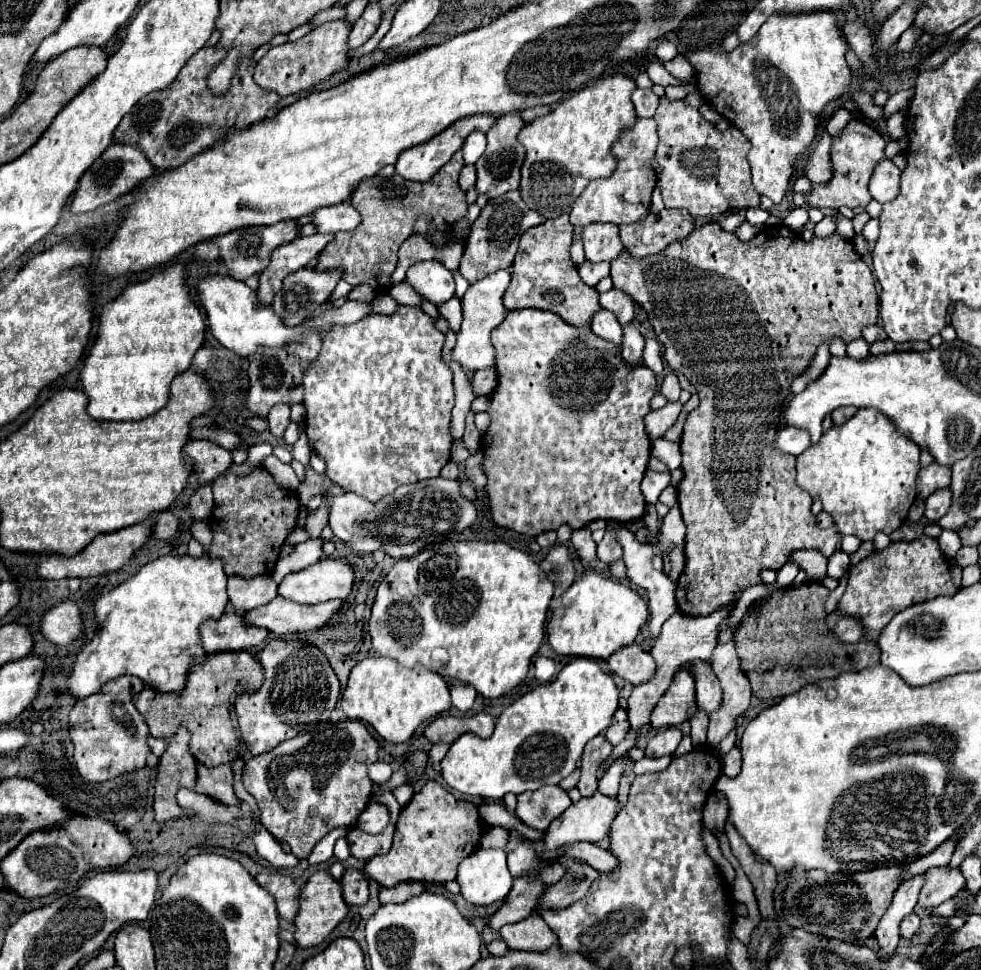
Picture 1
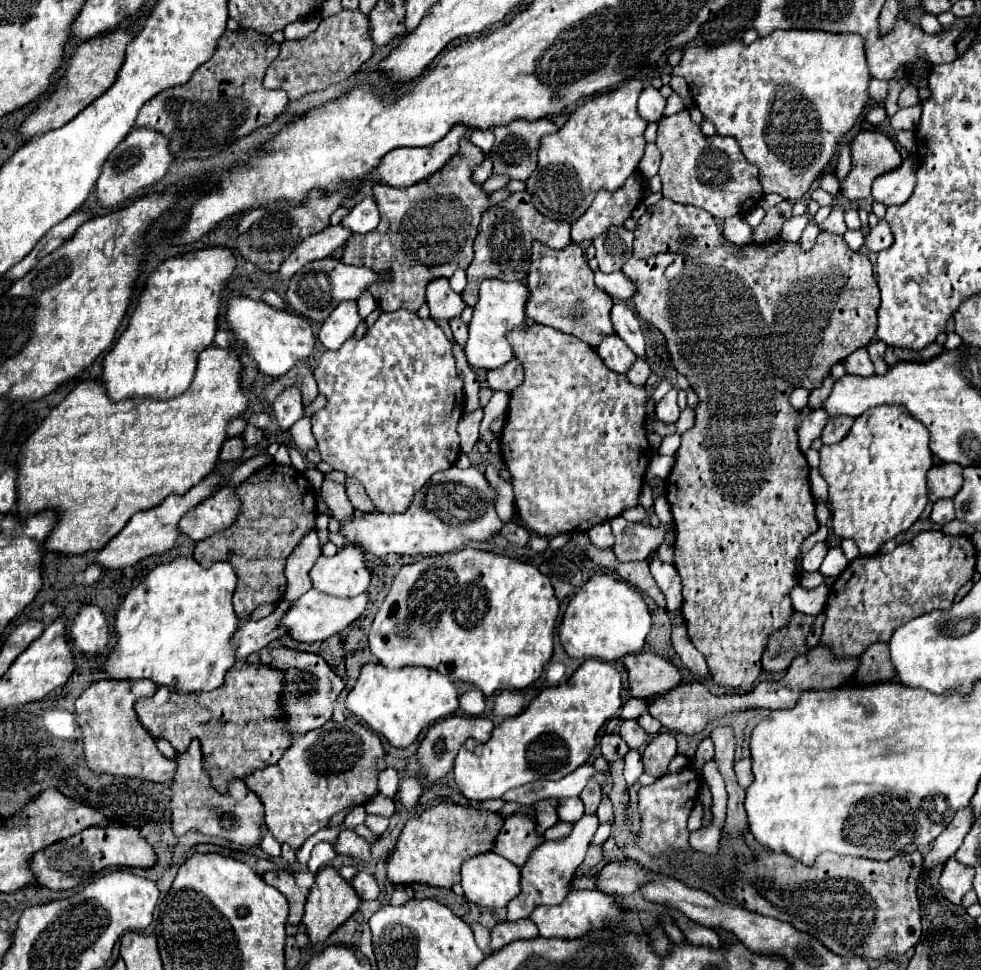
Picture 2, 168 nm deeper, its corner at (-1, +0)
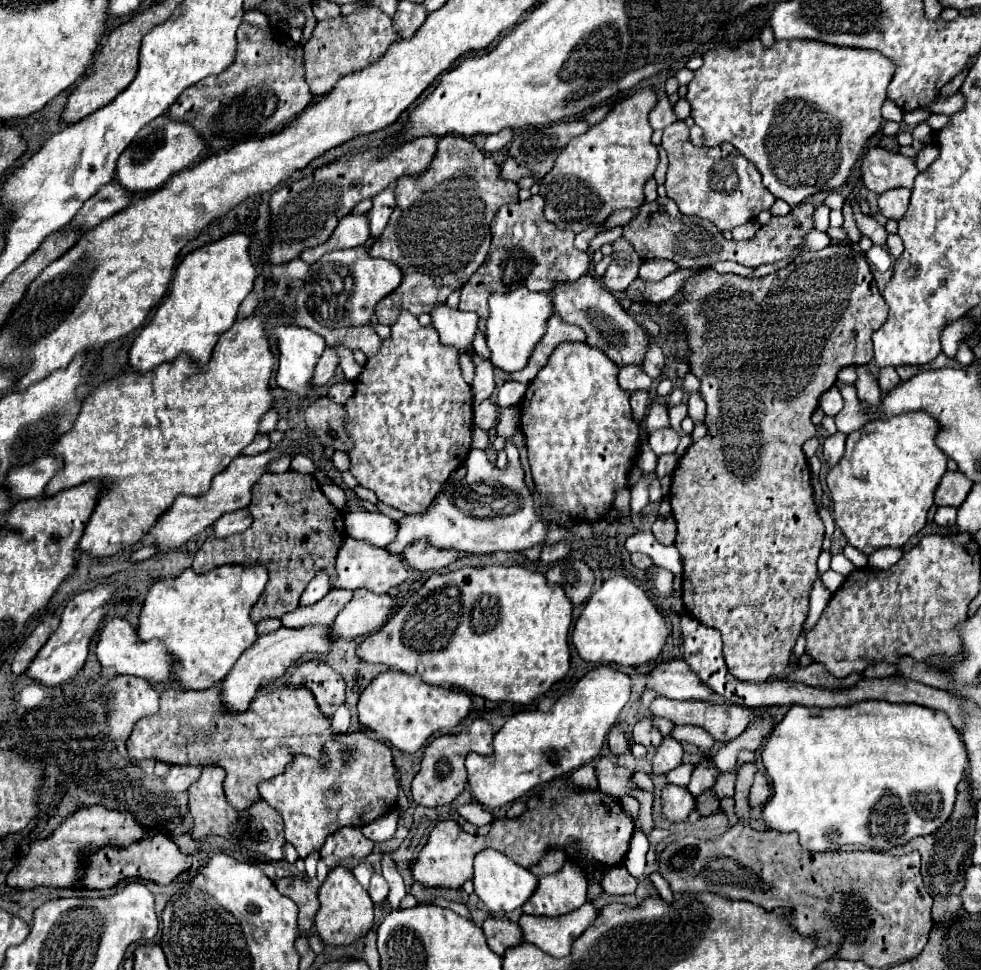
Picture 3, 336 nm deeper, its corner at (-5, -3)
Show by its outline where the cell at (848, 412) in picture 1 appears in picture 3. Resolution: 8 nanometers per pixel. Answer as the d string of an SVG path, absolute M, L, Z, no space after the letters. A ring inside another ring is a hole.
M836 432L824 440L822 454L824 454L824 460L828 462L828 466L834 466L840 460L840 456L844 454L844 444L846 444L844 432Z

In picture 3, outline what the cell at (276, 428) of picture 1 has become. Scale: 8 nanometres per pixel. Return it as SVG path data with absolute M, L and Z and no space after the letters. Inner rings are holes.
M326 348L322 358L316 364L316 370L314 370L314 376L312 376L312 382L310 382L312 388L322 388L334 376L336 366L338 366L336 352L332 352L332 348Z

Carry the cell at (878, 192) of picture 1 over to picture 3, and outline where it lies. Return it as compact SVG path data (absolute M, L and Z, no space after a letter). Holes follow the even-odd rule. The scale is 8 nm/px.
M892 188L892 190L886 190L880 194L878 206L880 206L880 212L884 214L884 218L898 220L900 216L904 216L904 212L908 208L908 200L910 200L908 188Z

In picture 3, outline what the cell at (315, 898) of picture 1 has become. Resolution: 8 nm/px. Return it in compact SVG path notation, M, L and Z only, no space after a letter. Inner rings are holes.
M336 866L328 872L324 884L318 890L318 900L320 910L316 914L314 926L324 944L350 944L370 930L374 918L374 902L370 900L368 892L356 882L348 868Z

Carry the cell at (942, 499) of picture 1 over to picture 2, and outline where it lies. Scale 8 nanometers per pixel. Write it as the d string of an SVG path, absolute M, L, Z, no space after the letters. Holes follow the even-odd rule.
M940 499L940 501L936 501L930 519L932 519L934 523L940 523L940 525L952 521L952 519L954 519L954 505L952 505L952 499Z

